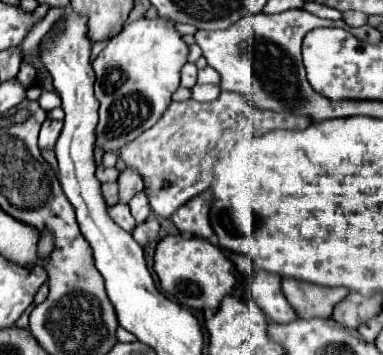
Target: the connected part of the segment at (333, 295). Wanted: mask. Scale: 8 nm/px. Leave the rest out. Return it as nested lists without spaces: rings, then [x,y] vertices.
[[[283,280],[287,302],[297,308],[301,318],[329,318],[333,308],[349,294],[347,288],[325,288],[301,280]]]

